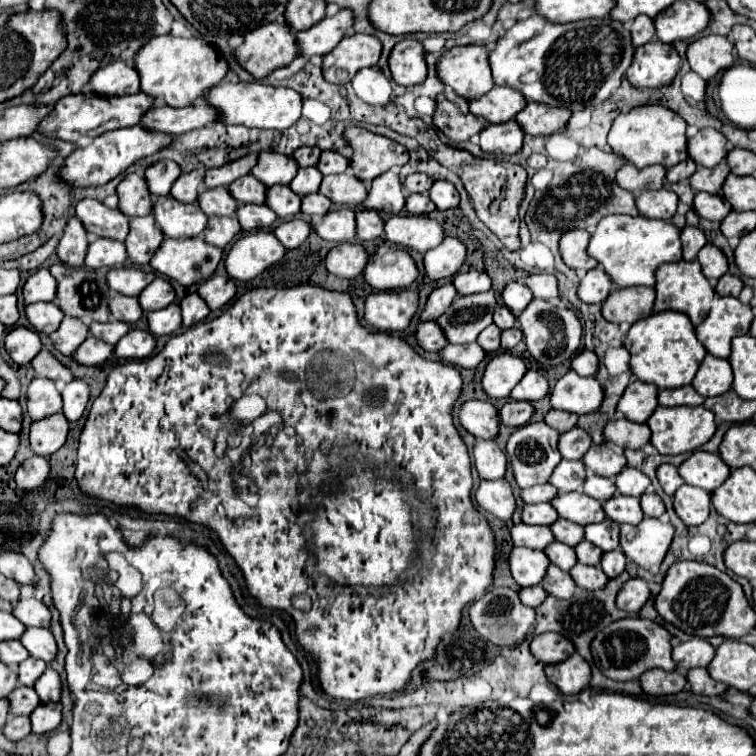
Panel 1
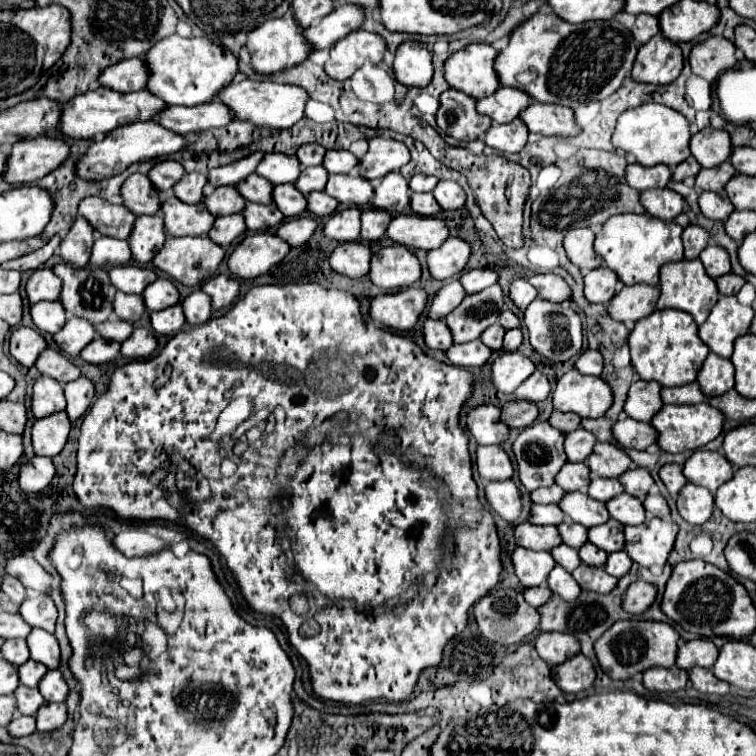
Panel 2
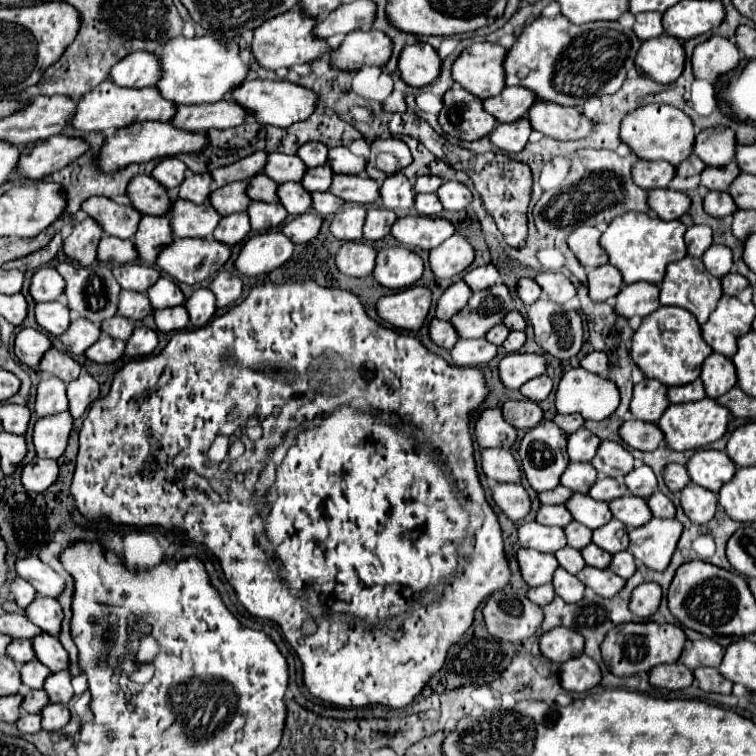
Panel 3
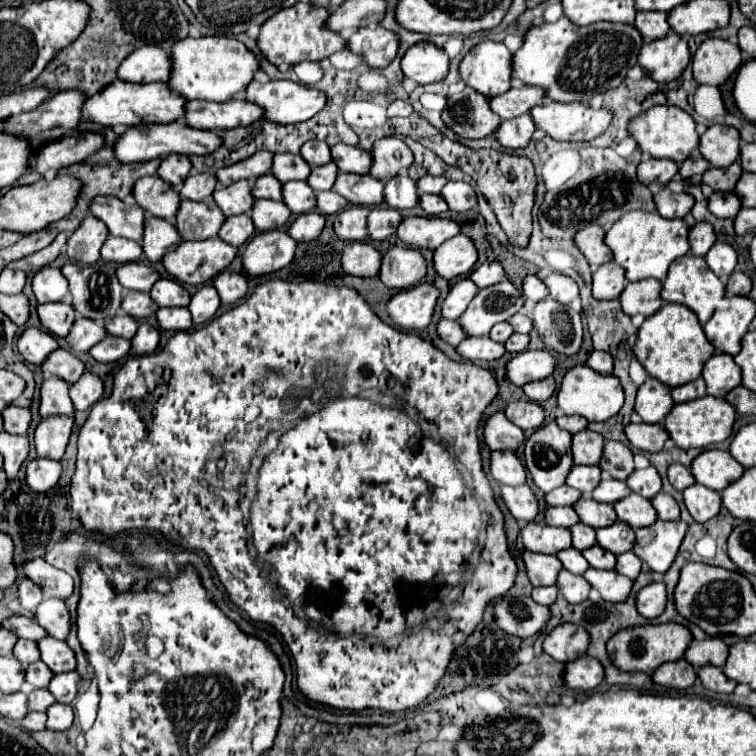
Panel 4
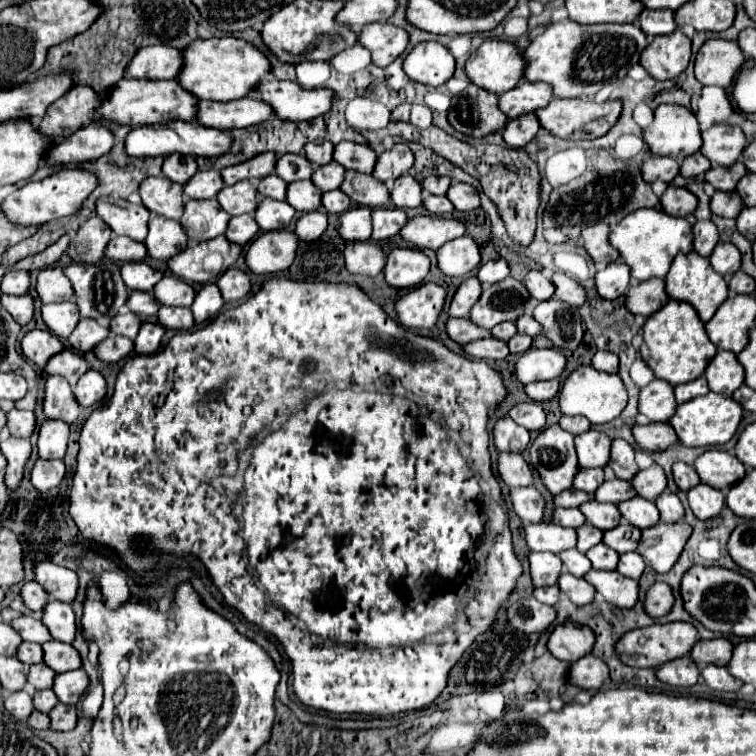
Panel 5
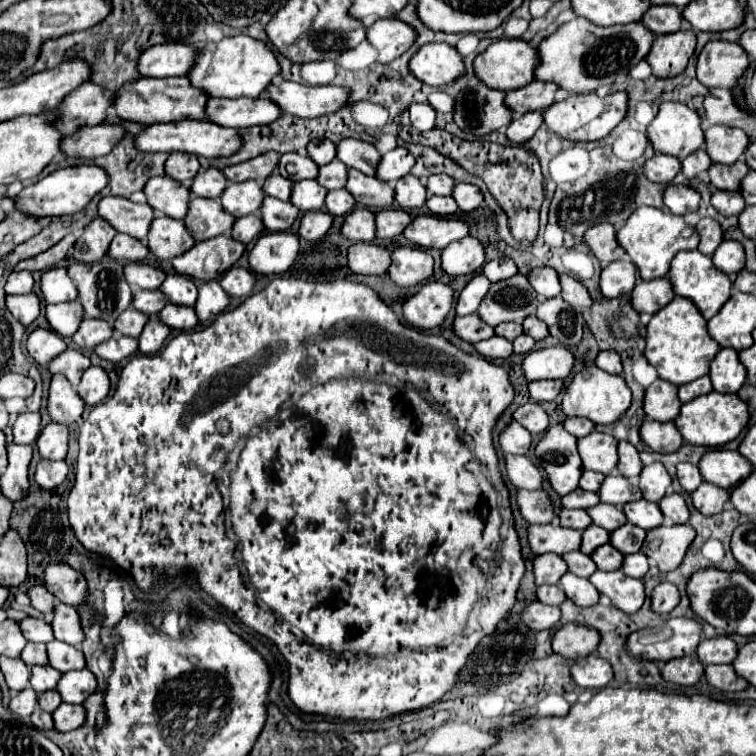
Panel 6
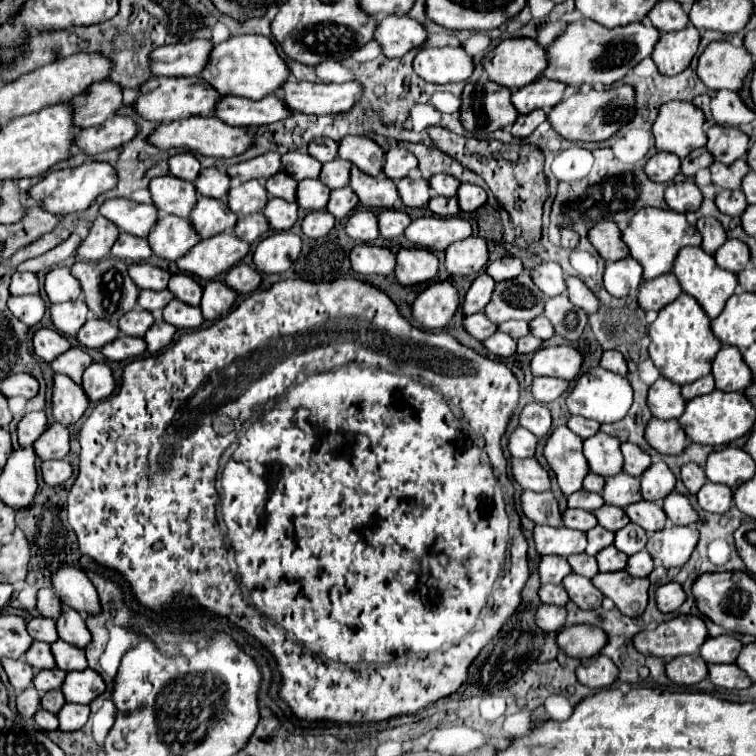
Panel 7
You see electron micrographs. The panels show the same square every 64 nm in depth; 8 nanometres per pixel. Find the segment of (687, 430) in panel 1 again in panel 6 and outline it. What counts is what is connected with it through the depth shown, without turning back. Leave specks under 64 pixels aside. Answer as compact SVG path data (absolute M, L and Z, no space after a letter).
M710 392L706 396L698 396L682 404L680 414L674 418L674 424L688 444L716 448L734 440L744 430L744 426L748 424L748 408L736 394Z

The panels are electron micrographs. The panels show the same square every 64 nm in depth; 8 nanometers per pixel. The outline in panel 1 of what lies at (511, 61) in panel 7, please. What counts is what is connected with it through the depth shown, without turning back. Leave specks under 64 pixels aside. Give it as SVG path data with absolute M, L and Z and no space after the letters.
M478 44L446 50L436 64L436 74L446 86L452 86L454 92L466 100L484 96L494 88L486 50Z

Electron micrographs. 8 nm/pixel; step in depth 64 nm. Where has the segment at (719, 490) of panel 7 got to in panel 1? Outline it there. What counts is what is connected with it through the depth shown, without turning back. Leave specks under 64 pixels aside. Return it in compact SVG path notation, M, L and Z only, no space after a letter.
M680 486L674 494L674 510L686 526L700 526L710 514L710 494L696 486Z

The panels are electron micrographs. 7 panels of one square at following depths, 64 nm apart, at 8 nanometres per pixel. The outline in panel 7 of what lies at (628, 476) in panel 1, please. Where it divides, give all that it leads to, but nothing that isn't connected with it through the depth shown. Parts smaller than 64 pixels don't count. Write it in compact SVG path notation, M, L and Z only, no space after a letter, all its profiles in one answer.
M654 462L642 476L642 496L644 500L652 500L652 502L662 502L676 484L674 474L670 472L670 468L664 462Z

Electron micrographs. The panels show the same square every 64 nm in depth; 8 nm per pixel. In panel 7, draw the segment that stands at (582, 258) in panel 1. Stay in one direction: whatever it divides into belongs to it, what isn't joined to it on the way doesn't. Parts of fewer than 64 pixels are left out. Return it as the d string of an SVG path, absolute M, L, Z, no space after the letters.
M610 220L598 222L588 232L588 240L606 262L616 262L616 260L622 260L628 256L628 248L626 248L626 244L622 244L620 230Z

